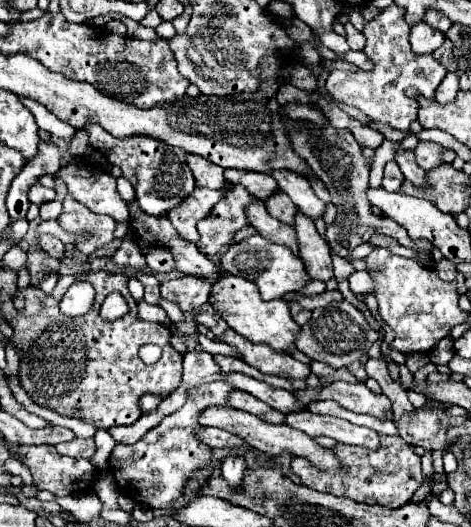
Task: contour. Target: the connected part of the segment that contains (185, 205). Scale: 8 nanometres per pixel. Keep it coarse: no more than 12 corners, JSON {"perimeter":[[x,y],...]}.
{"perimeter":[[195,187],[169,219],[187,241],[197,241],[197,221],[225,195],[221,189]]}

